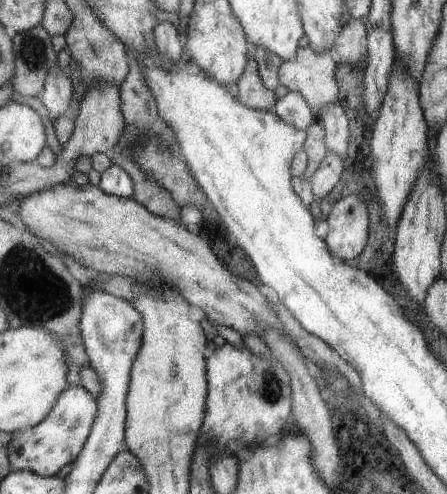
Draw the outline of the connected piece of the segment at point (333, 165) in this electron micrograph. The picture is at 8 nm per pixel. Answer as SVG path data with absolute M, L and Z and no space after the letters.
M328 153L316 170L311 174L309 182L314 198L323 198L329 194L343 176L344 159L339 155Z

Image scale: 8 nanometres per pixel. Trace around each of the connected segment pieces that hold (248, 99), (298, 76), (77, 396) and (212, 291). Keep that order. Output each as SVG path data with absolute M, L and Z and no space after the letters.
M256 59L248 60L248 67L234 89L240 102L255 110L274 112L274 93L263 86Z
M308 46L300 48L294 61L283 62L278 72L279 84L297 91L314 109L338 100L336 70L330 51L316 53Z
M81 385L71 386L56 404L56 410L36 428L13 433L10 442L10 458L14 471L32 470L40 476L56 476L66 466L74 464L88 444L92 428L96 426L96 416L100 412L99 398Z
M72 184L59 185L54 189L24 197L19 202L17 216L24 226L38 237L51 241L60 252L71 255L83 266L91 267L104 275L123 275L134 279L143 277L163 277L172 287L178 288L190 304L202 308L216 325L227 326L241 335L253 333L260 336L258 324L262 320L280 328L276 314L266 308L264 294L256 286L238 278L211 248L206 233L198 234L182 227L177 221L155 216L146 206L135 199L119 198L101 190L100 187L78 187Z

